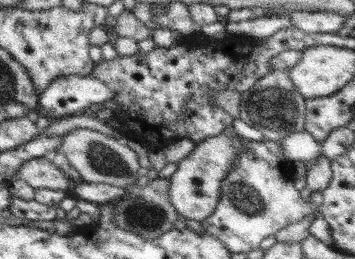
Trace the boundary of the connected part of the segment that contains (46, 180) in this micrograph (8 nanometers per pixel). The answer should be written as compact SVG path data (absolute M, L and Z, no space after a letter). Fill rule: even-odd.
M46 156L31 159L19 169L18 177L34 189L45 187L53 190L69 190L71 186L67 173Z

